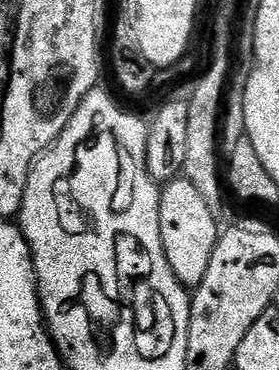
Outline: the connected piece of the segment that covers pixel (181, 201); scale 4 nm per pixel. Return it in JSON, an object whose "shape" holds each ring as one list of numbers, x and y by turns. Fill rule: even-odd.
{"shape":[[184,176,164,183,160,191,159,228,167,264,171,264,171,272,175,272,175,276,185,287,196,288,203,276,207,276,207,264,211,264,211,252,215,252,219,237,218,215,207,204,207,200,203,200,199,188]]}

